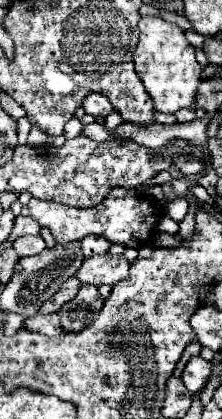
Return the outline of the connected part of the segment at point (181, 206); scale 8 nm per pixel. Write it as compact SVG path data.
M176 197L174 201L166 203L166 215L172 217L174 221L182 221L188 213L188 201L184 197Z

